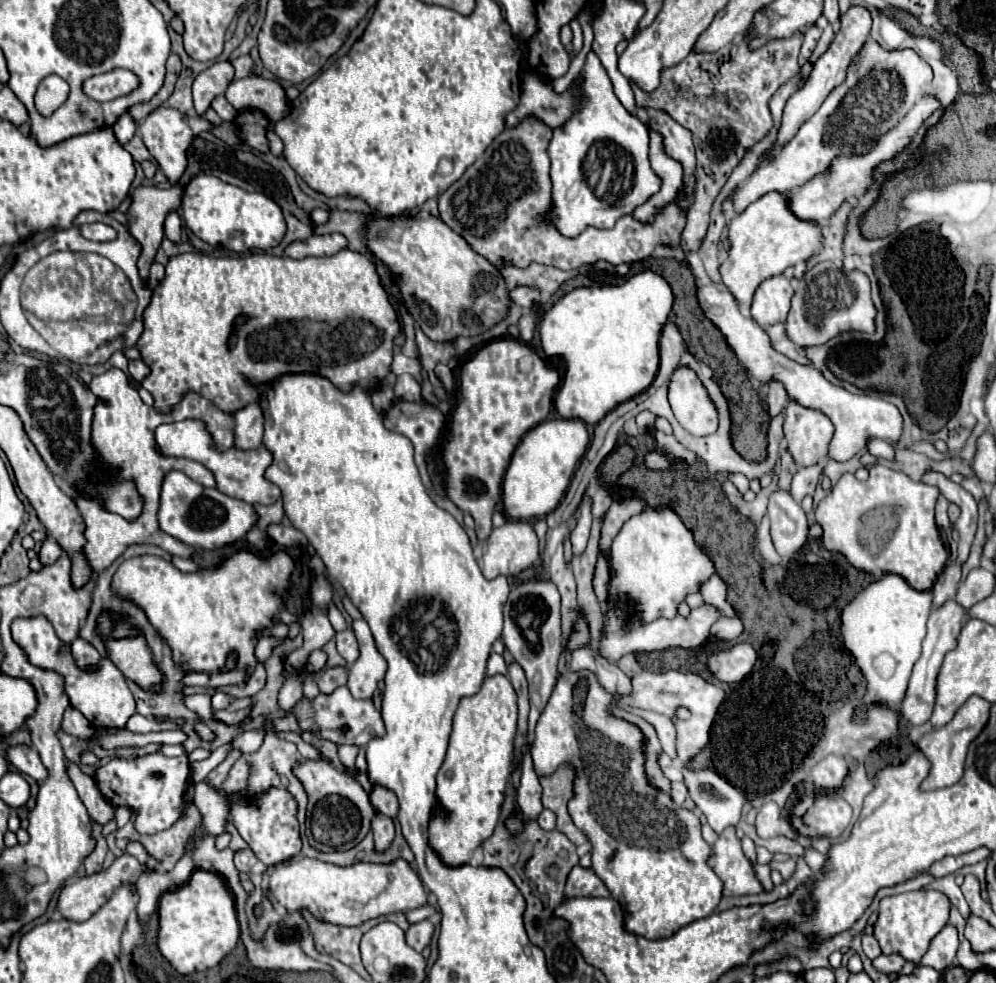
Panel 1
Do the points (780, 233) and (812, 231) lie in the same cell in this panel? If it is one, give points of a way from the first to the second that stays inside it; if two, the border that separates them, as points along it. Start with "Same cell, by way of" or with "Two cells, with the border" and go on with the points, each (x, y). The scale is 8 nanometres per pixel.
Same cell, by way of (796, 228)

